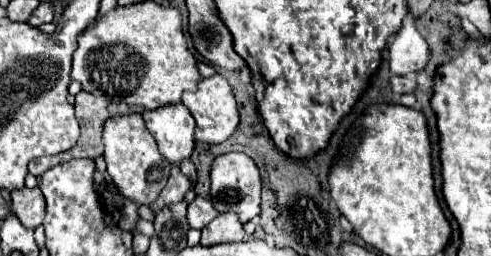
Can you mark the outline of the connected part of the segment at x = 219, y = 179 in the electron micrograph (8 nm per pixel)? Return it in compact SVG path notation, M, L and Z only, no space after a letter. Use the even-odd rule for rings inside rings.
M225 153L213 161L213 165L211 165L211 201L219 213L235 211L239 215L241 223L247 223L259 215L261 179L259 179L259 169L255 167L255 163L249 155Z

